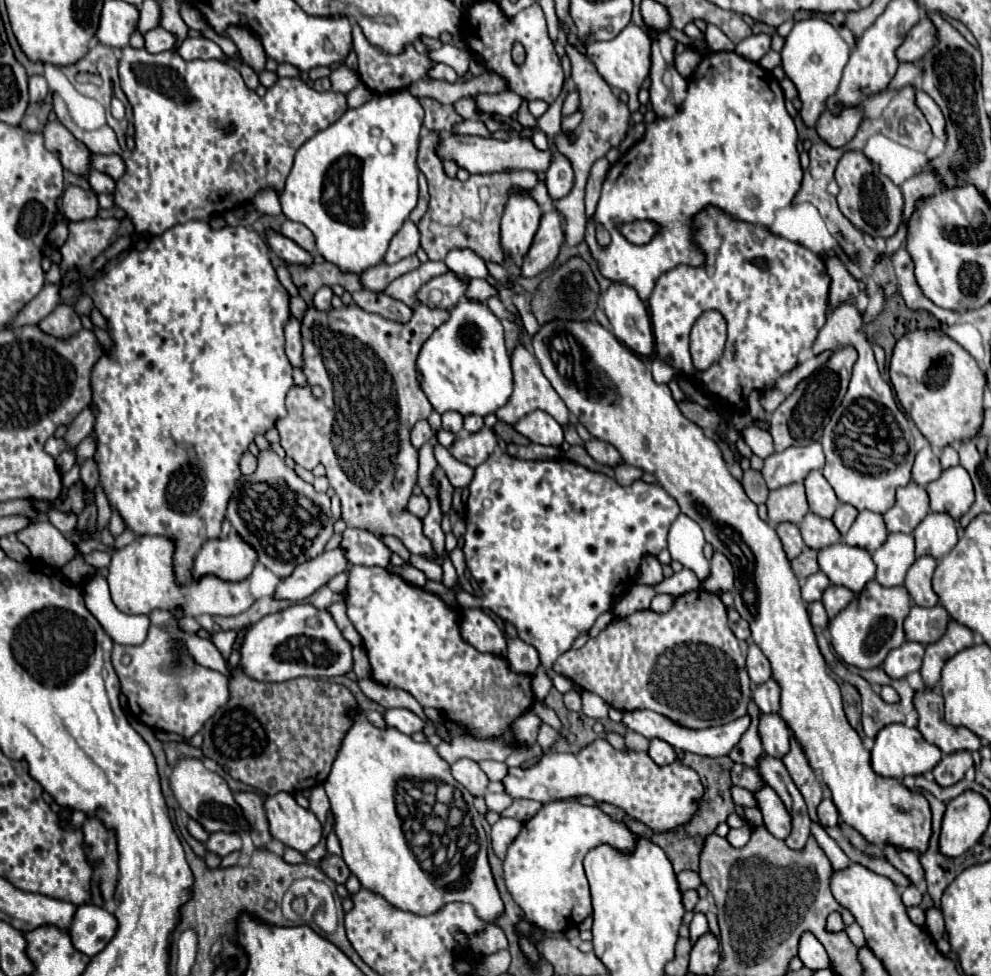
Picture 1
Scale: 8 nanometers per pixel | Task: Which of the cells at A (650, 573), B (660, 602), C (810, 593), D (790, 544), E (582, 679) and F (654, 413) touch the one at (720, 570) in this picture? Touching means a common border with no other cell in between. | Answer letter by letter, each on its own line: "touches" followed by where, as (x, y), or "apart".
A: apart
B: apart
C: apart
D: apart
E: touches (708, 590)
F: touches (731, 564)

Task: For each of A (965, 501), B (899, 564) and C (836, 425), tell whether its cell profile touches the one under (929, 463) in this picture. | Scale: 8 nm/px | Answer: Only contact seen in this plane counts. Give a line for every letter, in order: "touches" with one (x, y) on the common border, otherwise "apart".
A: touches (935, 479)
B: apart
C: touches (912, 465)

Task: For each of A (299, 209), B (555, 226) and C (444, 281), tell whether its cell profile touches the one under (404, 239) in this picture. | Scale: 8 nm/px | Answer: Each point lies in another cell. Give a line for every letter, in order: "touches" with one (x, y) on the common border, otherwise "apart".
A: touches (391, 238)
B: apart
C: apart

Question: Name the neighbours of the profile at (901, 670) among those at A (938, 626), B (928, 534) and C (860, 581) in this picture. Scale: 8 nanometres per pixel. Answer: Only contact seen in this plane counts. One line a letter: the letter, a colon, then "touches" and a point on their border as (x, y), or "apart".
A: touches (916, 642)
B: apart
C: apart

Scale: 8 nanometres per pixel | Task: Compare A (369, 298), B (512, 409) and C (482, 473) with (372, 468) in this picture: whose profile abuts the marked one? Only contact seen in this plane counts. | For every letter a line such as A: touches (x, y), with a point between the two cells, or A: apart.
A: touches (383, 316)
B: apart
C: apart

